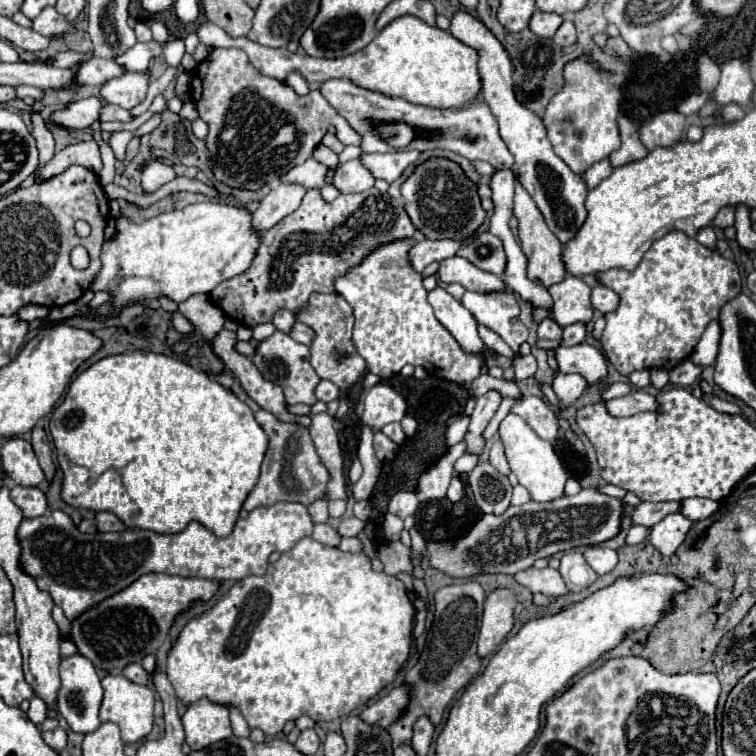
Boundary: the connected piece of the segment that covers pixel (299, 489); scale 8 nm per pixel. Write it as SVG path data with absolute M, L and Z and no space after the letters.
M266 410L256 412L256 422L270 436L270 448L262 462L260 480L248 494L244 508L250 512L258 506L272 506L276 502L300 502L304 506L310 506L312 502L324 498L330 474L326 466L322 464L320 456L316 454L308 428L304 428L302 424L294 424L294 422L282 422Z

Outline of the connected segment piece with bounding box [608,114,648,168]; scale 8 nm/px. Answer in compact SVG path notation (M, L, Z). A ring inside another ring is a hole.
M622 114L620 120L618 120L618 126L620 126L622 146L608 156L612 168L618 168L618 166L624 166L624 164L642 160L642 158L648 154L648 150L644 148L644 144L642 144L640 138L638 138L636 124L634 124L630 118L626 118L626 116Z

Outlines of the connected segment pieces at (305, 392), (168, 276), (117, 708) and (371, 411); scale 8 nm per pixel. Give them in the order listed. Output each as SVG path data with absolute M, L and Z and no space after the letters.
M276 330L272 336L268 336L266 340L262 340L256 346L256 352L252 354L250 360L260 370L264 380L274 382L274 384L278 384L282 388L284 398L286 398L288 404L304 402L304 404L312 406L312 404L318 402L314 390L316 390L316 386L320 382L320 376L310 366L310 350L308 350L308 346L304 346L304 344L292 340L288 334Z
M116 200L109 202L110 216L116 220L116 236L102 246L102 268L92 282L92 292L108 292L112 296L112 308L118 312L126 304L150 304L160 296L174 300L176 304L188 300L194 294L210 294L214 286L222 280L228 280L236 274L242 274L252 264L256 250L260 246L260 236L252 230L250 212L230 206L230 204L216 204L216 202L200 202L190 204L180 210L164 212L156 218L150 218L142 224L134 224L120 214L120 207Z
M122 674L106 676L102 680L102 688L104 688L104 700L100 706L100 720L118 724L120 736L126 744L134 744L142 740L154 726L154 690L142 684L134 684Z
M376 384L366 396L366 408L362 414L362 424L372 430L372 434L380 432L386 424L402 420L406 414L404 398L390 388L388 384Z

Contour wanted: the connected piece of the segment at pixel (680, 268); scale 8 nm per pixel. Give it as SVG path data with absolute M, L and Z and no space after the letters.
M678 230L656 240L634 272L612 268L598 272L596 278L620 296L618 308L604 314L606 328L600 344L624 376L644 368L672 370L686 360L708 322L718 318L722 306L740 292L736 264Z

